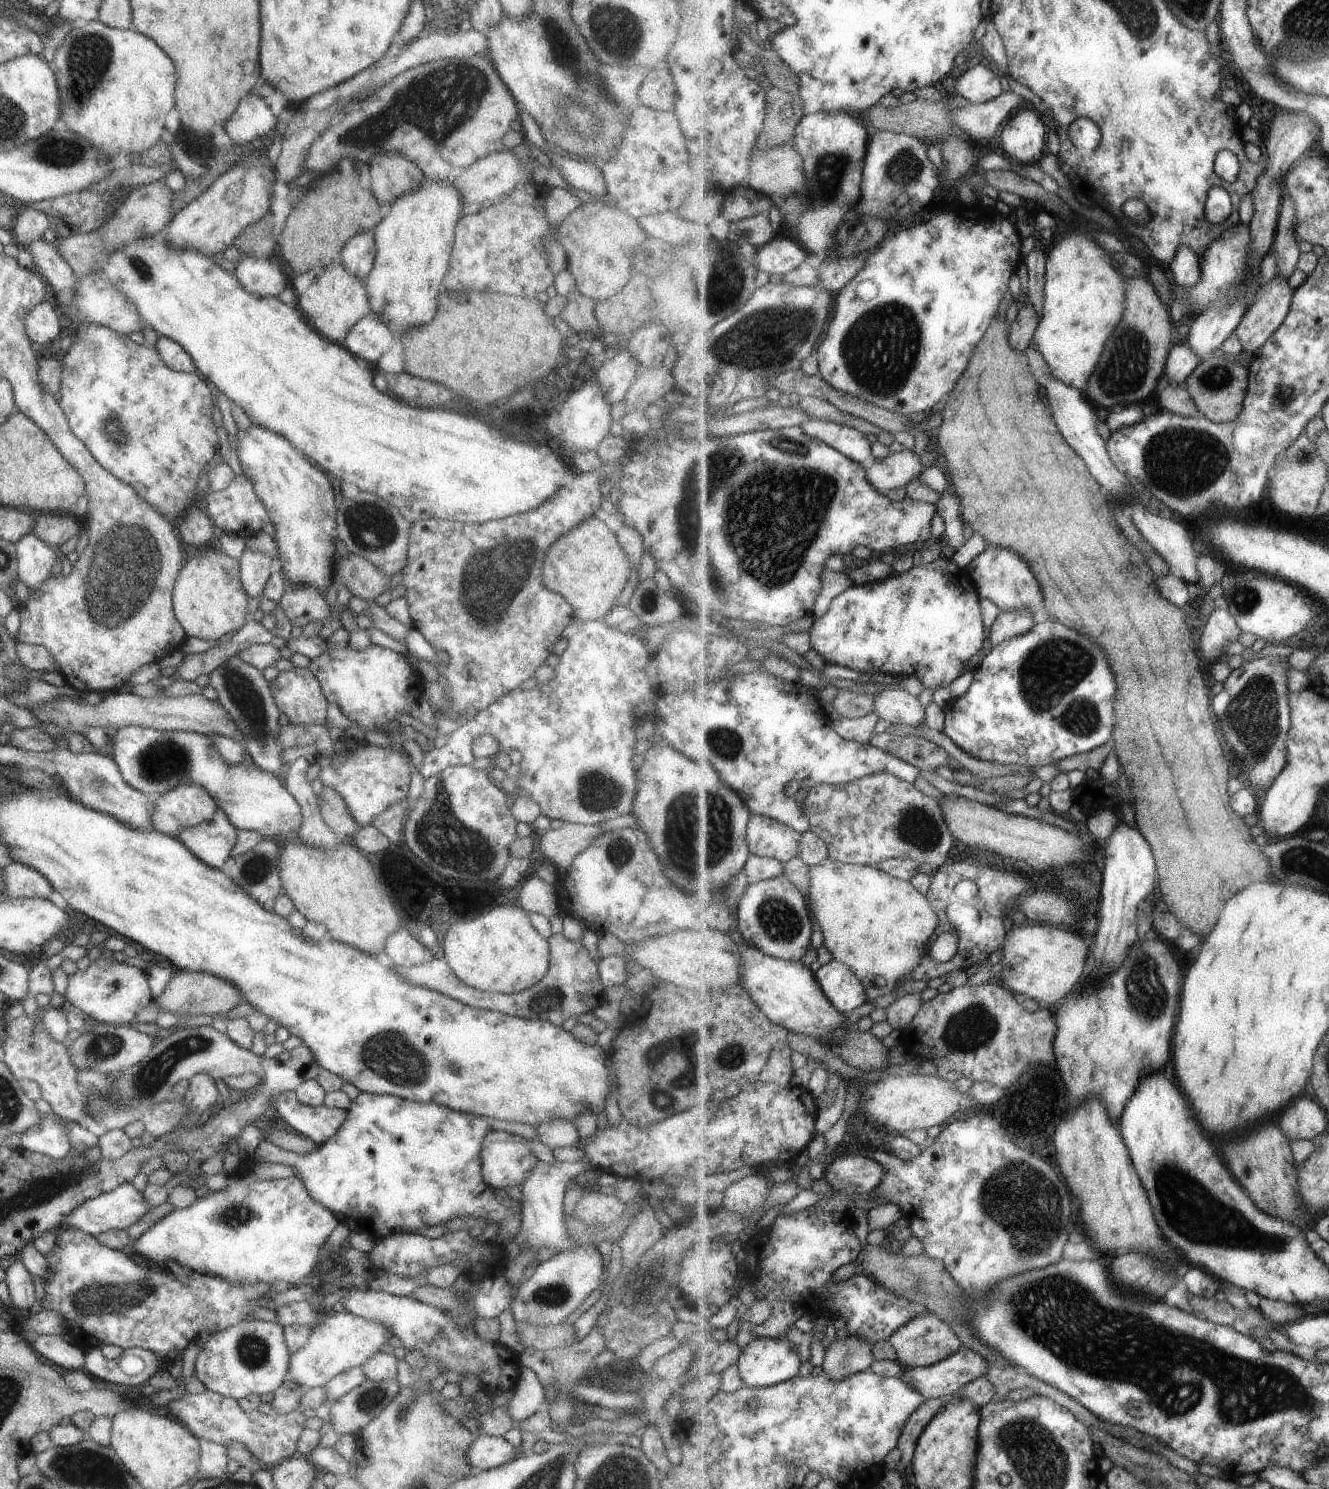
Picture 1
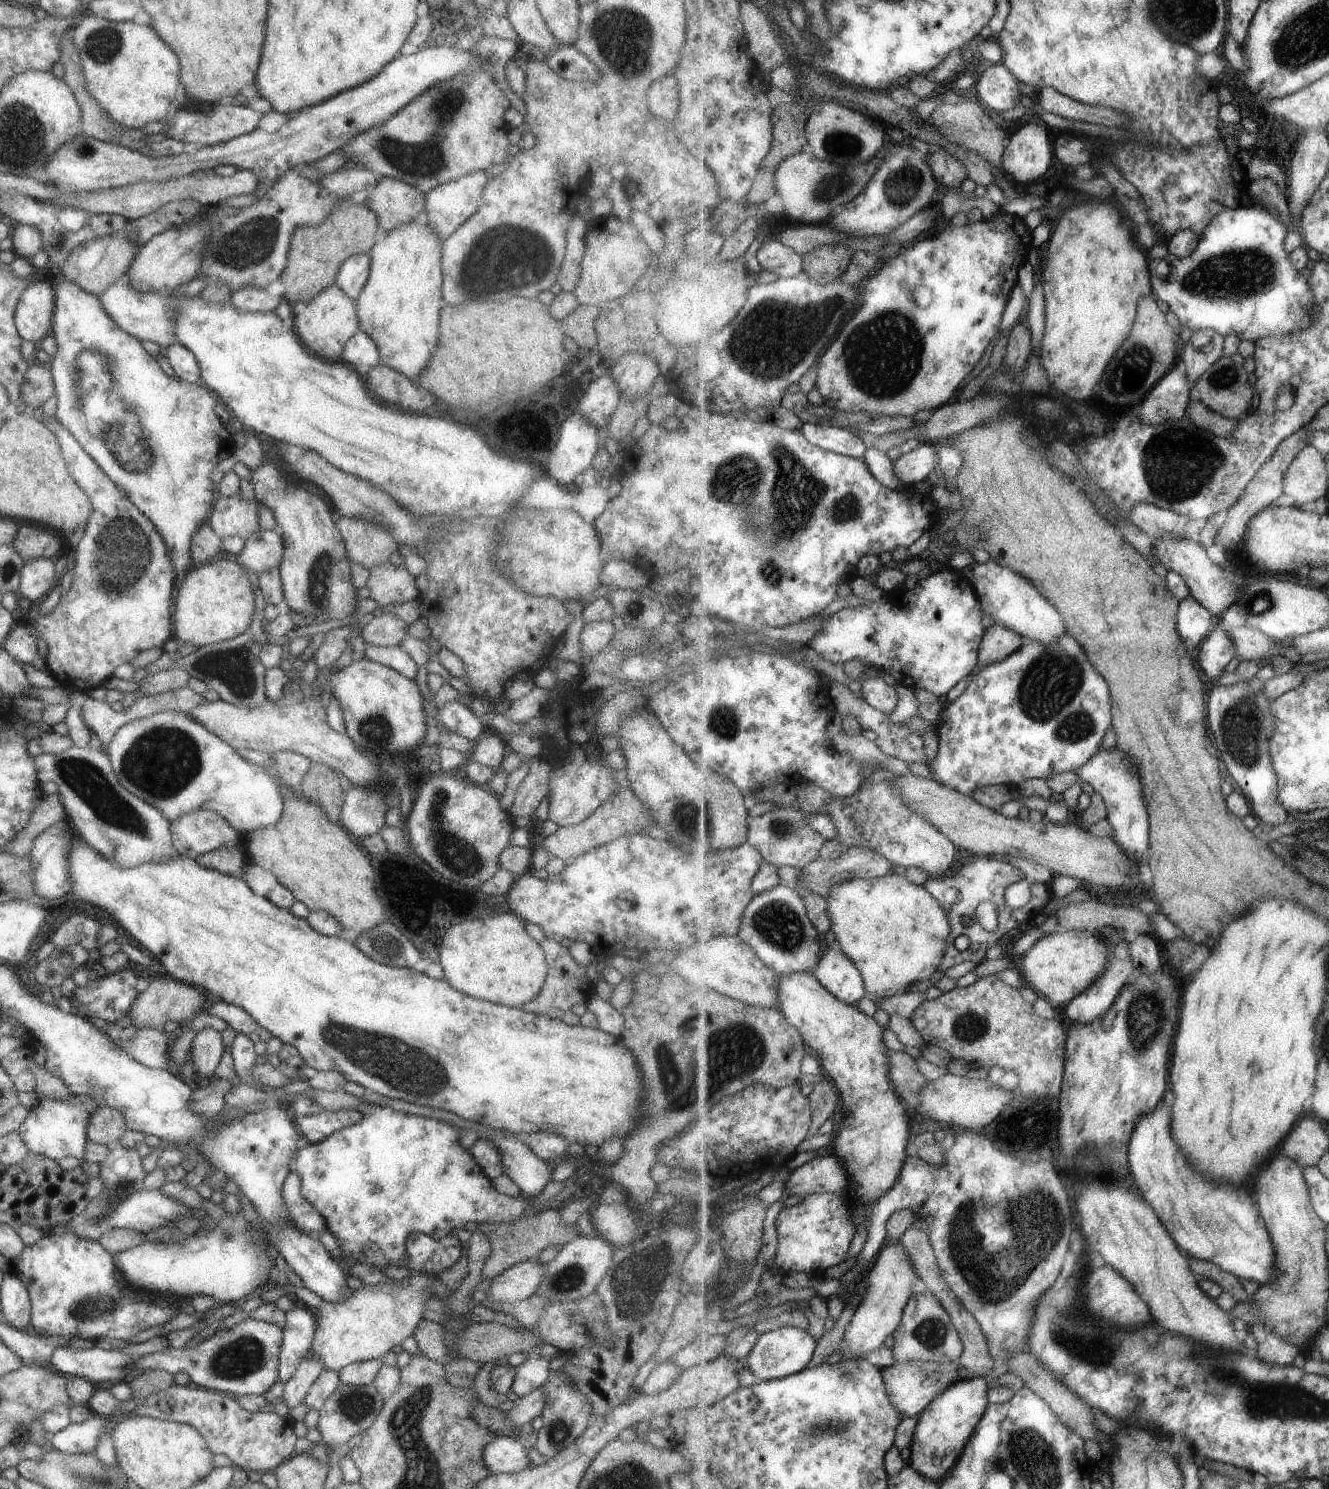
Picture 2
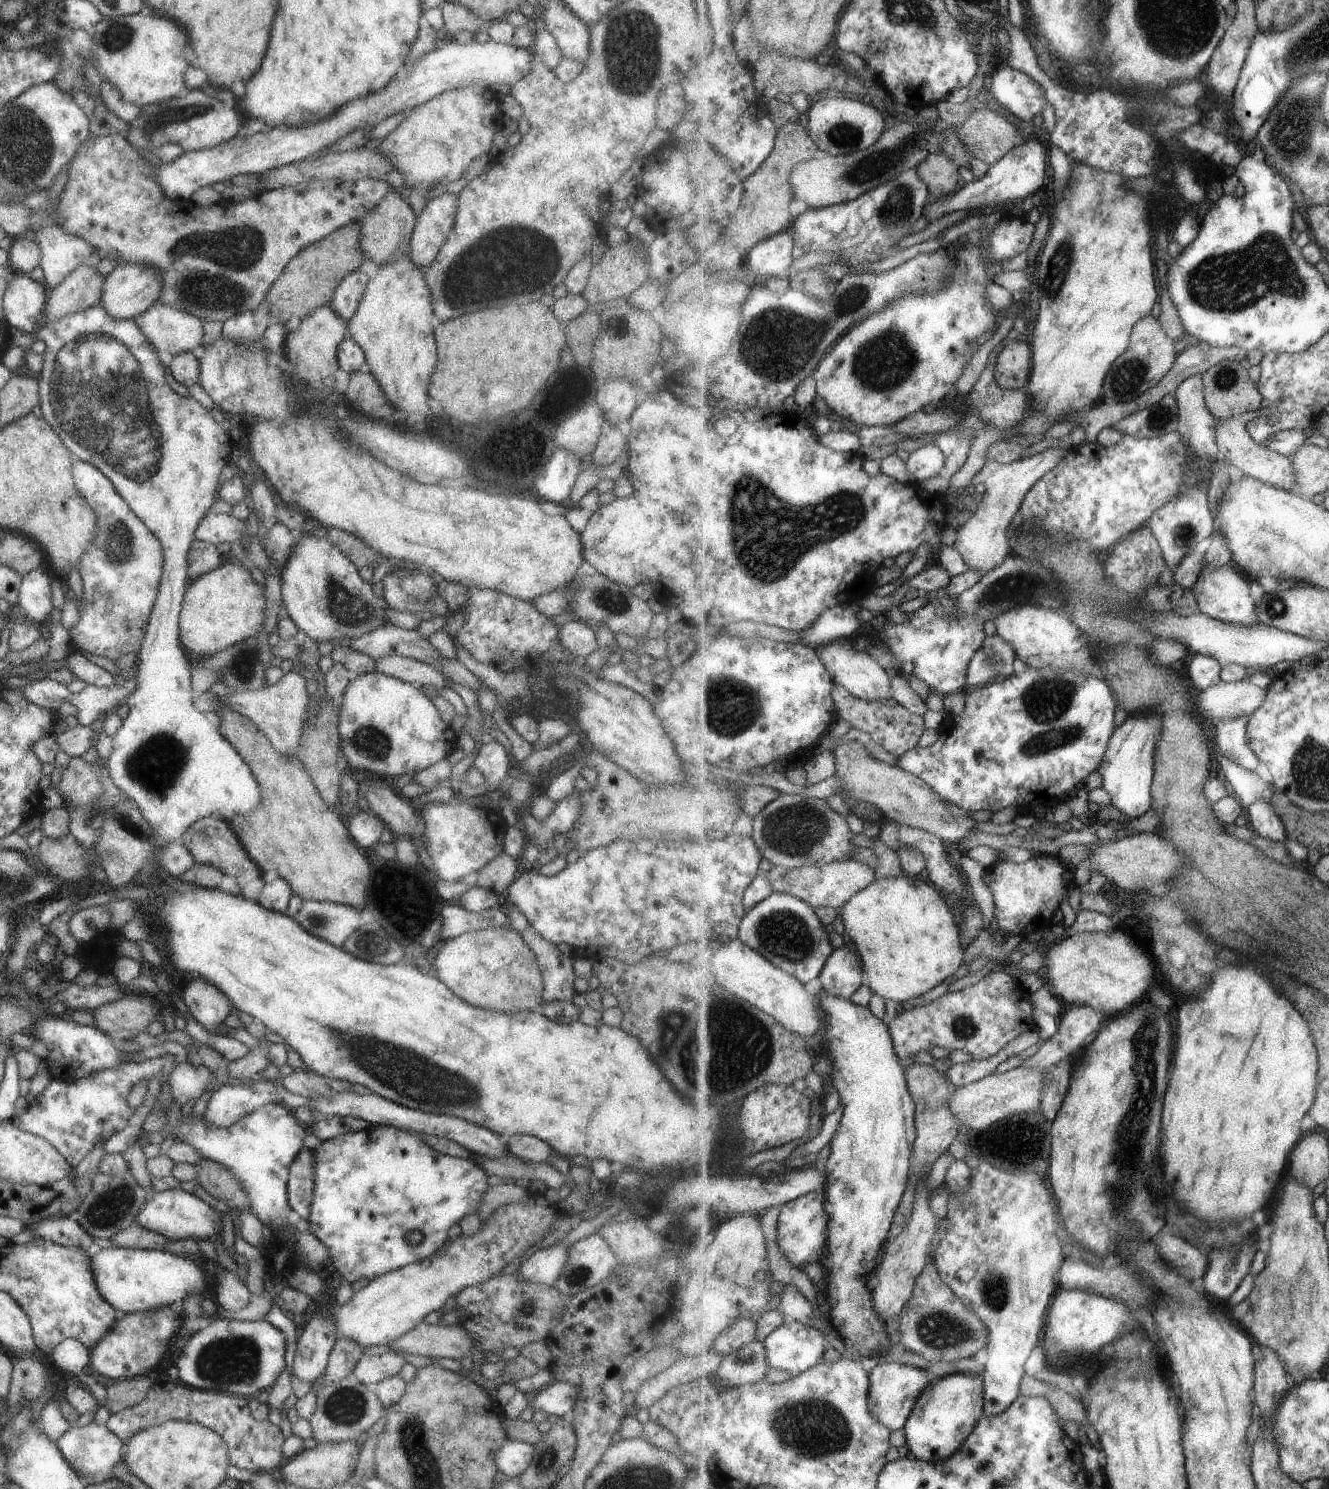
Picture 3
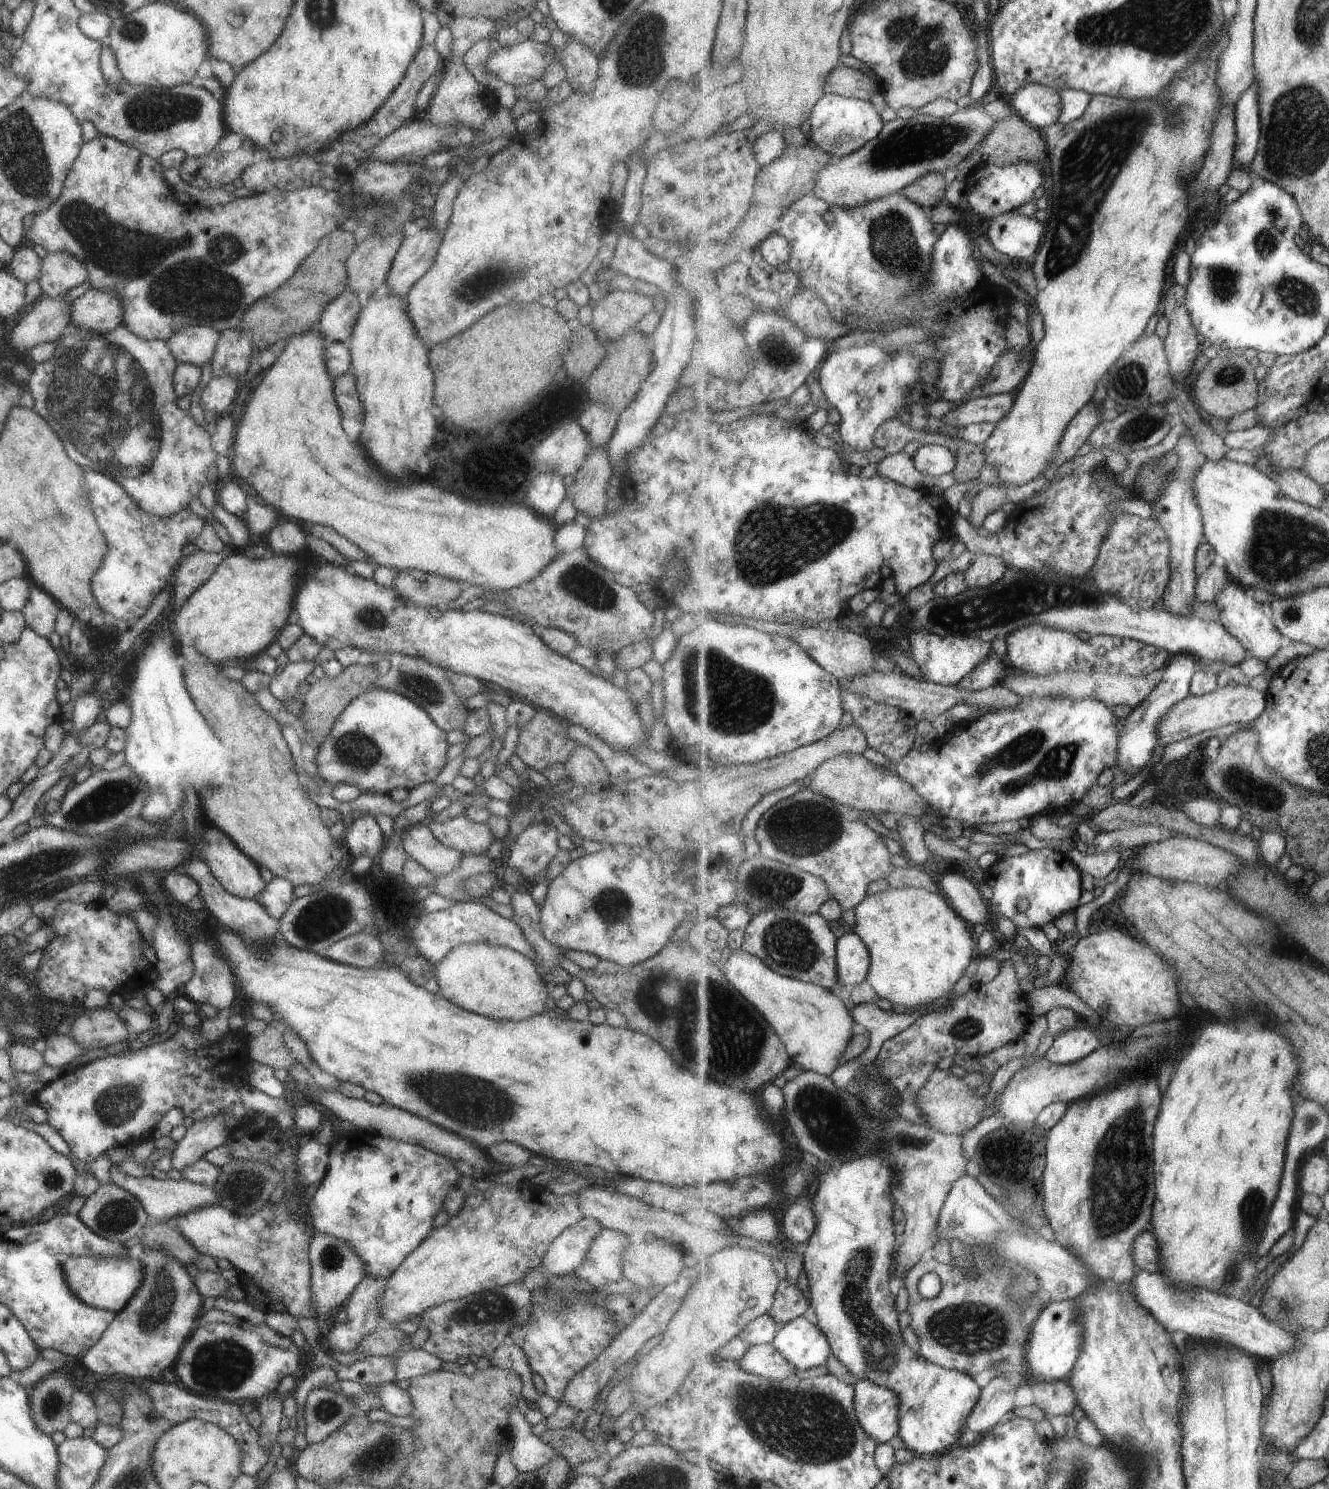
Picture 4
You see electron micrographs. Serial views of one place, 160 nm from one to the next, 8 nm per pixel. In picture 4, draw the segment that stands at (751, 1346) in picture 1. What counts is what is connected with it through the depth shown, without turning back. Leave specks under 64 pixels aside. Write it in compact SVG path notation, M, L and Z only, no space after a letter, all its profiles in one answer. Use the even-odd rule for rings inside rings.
M800 1316L785 1325L773 1344L799 1370L824 1366L832 1353L826 1333L807 1316Z

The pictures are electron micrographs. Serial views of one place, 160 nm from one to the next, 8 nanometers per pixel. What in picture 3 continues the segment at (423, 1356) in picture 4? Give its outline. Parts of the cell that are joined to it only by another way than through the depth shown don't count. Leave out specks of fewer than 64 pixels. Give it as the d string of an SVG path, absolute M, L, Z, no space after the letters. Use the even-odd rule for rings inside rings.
M363 1351L351 1376L365 1385L375 1386L381 1380L398 1374L405 1363L403 1356L395 1352L370 1356Z

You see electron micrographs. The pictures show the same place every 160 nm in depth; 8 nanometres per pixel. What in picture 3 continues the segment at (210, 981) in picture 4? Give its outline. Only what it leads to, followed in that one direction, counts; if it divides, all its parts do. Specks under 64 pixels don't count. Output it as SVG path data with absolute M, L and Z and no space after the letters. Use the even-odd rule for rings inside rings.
M201 978L186 982L181 999L189 1011L188 1014L213 1035L219 1032L219 1026L230 1014L232 1007L217 988Z

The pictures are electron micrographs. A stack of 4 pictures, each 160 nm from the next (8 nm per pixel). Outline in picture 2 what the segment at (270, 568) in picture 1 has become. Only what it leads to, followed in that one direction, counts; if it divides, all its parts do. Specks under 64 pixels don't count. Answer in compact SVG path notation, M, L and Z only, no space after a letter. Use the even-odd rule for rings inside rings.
M257 529L244 542L237 562L244 568L249 568L257 575L270 568L277 568L284 549L282 536L271 530Z

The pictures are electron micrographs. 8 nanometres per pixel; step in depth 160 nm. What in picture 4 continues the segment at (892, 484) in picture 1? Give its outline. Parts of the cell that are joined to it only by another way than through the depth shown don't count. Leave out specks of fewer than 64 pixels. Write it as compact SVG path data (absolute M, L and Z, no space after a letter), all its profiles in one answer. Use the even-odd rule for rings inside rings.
M926 444L916 451L913 462L923 474L943 476L953 474L958 466L958 454L945 446Z

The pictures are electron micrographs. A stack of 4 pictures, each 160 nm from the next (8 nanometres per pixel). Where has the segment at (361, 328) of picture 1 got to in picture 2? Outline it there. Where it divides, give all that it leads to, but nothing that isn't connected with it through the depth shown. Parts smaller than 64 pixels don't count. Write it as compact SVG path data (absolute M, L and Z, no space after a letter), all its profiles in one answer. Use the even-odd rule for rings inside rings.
M357 329L343 345L339 360L350 365L363 379L368 369L378 364L378 358L379 355L373 341L364 332Z

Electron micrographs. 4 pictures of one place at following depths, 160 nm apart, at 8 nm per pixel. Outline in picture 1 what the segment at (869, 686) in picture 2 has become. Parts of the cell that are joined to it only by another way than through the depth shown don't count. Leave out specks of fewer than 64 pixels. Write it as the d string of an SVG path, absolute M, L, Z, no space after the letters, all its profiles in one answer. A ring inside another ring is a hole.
M897 688L885 689L876 696L874 710L887 724L917 726L924 722L925 706L917 696Z

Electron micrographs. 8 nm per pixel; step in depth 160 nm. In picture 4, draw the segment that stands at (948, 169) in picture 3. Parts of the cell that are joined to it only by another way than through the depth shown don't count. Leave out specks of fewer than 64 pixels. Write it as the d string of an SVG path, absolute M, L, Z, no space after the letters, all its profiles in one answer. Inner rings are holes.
M930 173L906 186L900 193L924 209L930 210L944 202L947 188L949 184L945 182L941 173Z

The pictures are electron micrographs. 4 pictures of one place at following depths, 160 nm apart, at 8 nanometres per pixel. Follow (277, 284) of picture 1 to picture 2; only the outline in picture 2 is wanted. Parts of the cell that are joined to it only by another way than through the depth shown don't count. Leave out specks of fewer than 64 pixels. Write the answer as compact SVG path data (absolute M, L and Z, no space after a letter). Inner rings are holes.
M247 286L233 291L228 302L236 311L271 313L277 308L281 298L269 296L265 289Z

